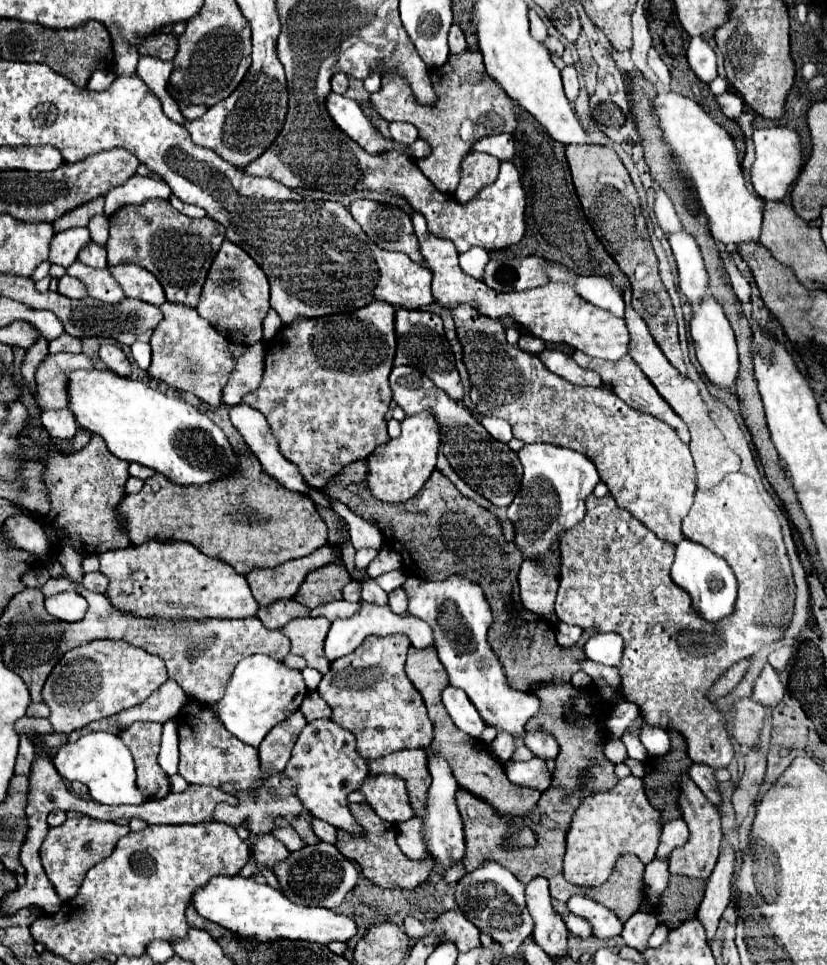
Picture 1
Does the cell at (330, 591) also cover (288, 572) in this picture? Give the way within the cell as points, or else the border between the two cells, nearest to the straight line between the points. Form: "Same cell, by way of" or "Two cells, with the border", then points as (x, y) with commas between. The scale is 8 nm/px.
Two cells, with the border (293, 598), (295, 593), (302, 587), (305, 577), (311, 571), (336, 561), (336, 552), (338, 550)

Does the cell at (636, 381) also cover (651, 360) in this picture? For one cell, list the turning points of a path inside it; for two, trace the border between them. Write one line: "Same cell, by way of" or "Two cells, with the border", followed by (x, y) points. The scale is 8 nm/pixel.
Two cells, with the border (628, 354), (633, 357), (635, 363), (645, 372), (647, 379), (657, 389), (659, 395), (669, 403), (671, 409), (687, 424), (690, 431), (690, 440)

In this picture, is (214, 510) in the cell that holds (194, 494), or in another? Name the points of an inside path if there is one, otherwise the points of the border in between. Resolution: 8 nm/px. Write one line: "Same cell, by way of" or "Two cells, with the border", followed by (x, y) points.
Same cell, by way of (208, 505)

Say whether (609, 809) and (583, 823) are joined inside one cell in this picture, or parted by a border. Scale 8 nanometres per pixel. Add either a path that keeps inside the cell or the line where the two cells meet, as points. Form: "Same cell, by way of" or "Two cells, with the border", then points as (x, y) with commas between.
Same cell, by way of (596, 821)

